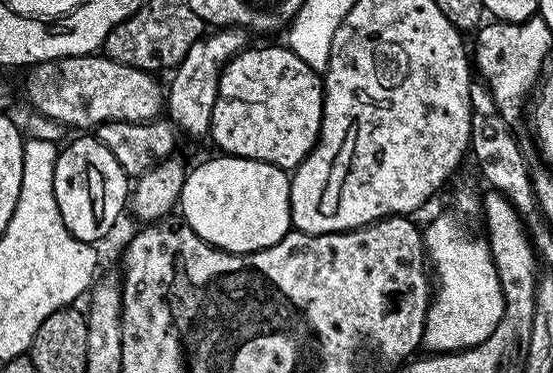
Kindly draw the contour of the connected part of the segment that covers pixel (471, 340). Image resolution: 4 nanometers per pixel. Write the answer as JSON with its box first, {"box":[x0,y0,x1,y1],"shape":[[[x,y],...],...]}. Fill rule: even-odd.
{"box":[423,215,501,353],"shape":[[[437,215],[424,228],[425,249],[428,260],[437,269],[435,271],[435,292],[429,302],[428,319],[423,333],[423,347],[429,353],[448,353],[450,351],[466,351],[481,344],[483,331],[477,324],[477,287],[500,288],[501,282],[493,264],[493,257],[489,253],[488,242],[484,238],[473,239],[473,235],[456,219],[458,216]]]}

